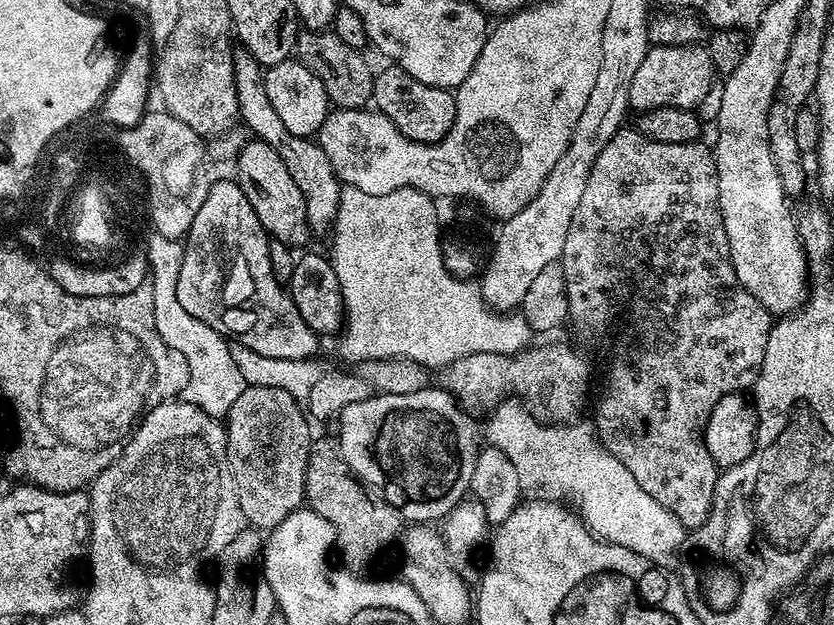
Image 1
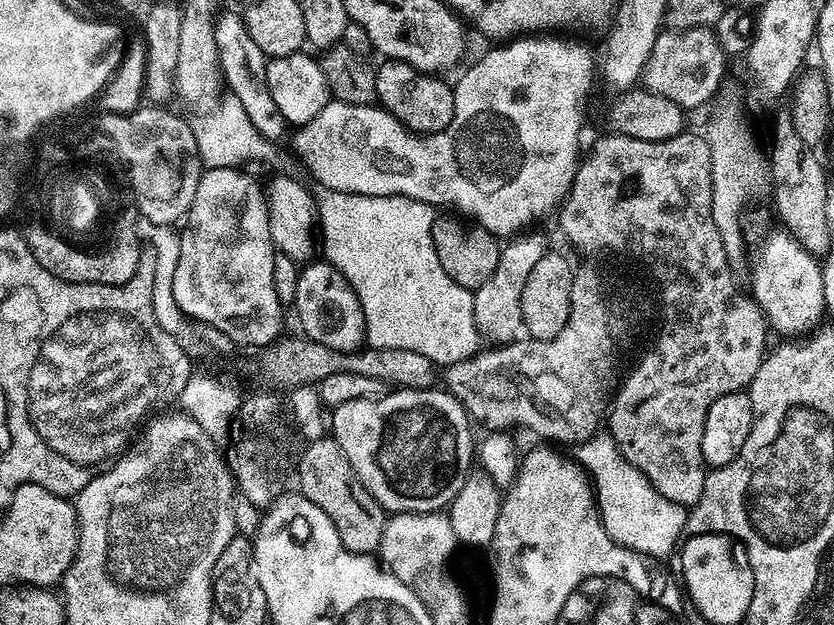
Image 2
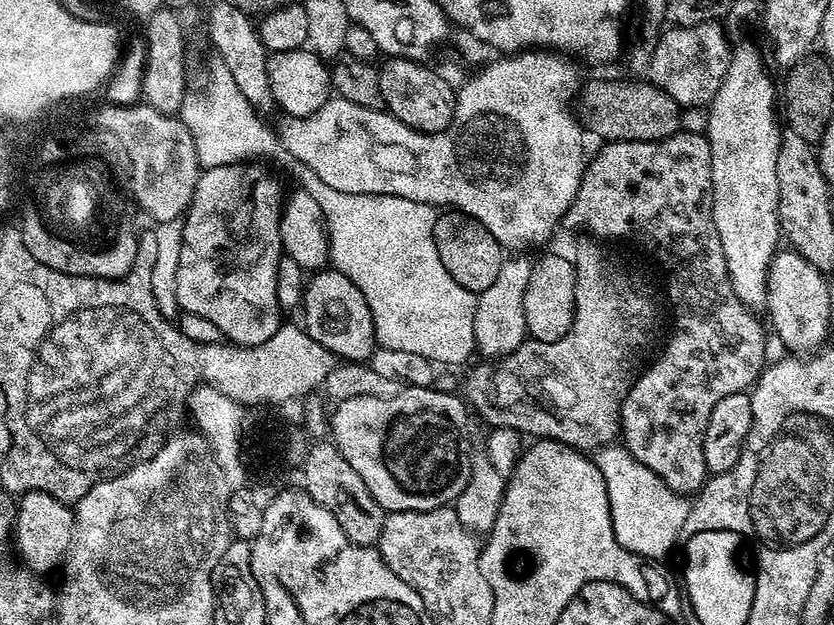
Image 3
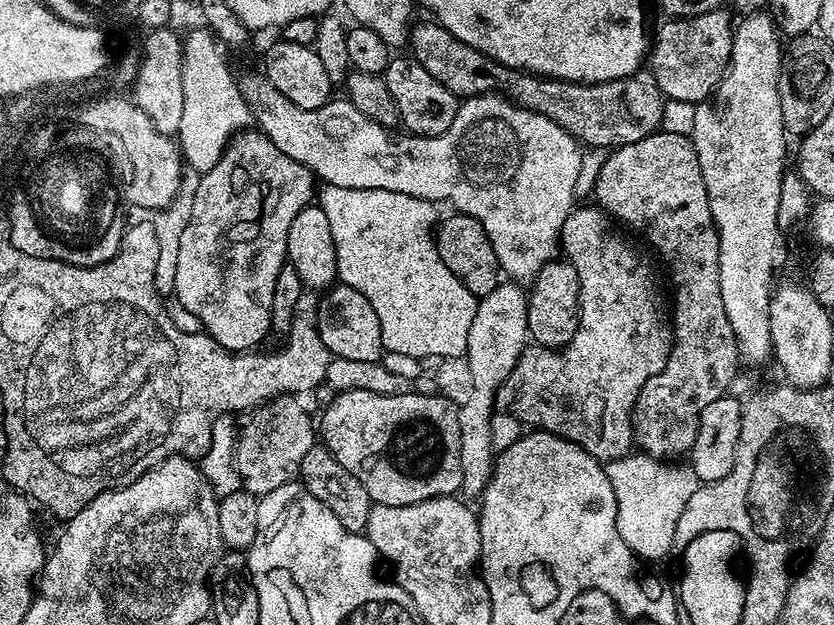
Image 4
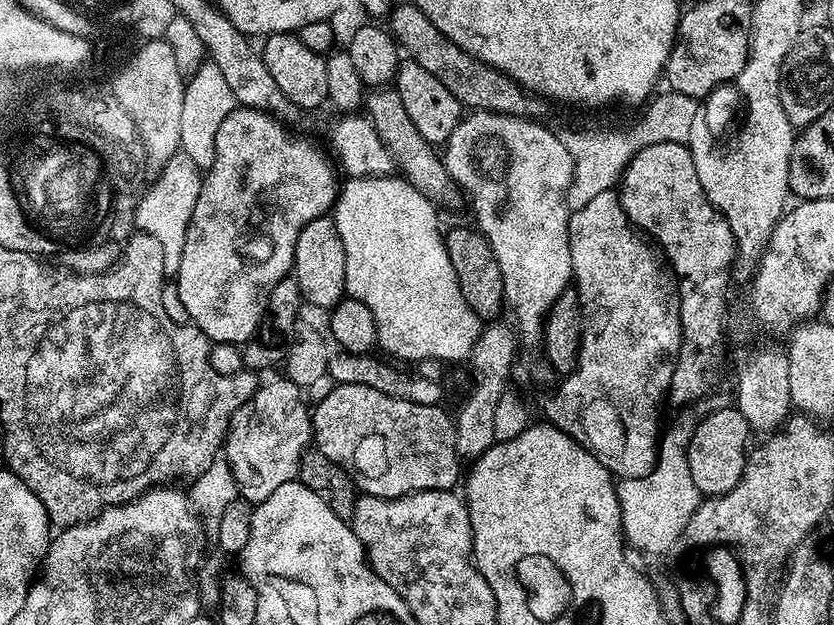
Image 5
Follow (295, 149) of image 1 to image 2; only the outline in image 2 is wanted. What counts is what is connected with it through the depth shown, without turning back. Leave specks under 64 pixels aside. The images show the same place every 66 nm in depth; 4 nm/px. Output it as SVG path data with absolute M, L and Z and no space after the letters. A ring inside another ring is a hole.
M217 15L214 26L214 42L218 42L218 62L220 74L227 91L242 102L246 115L254 124L257 133L264 135L270 141L283 141L286 122L282 114L274 106L274 98L270 94L270 86L266 86L266 66L269 57L258 50L254 38L250 38L250 30L246 30L243 15Z

